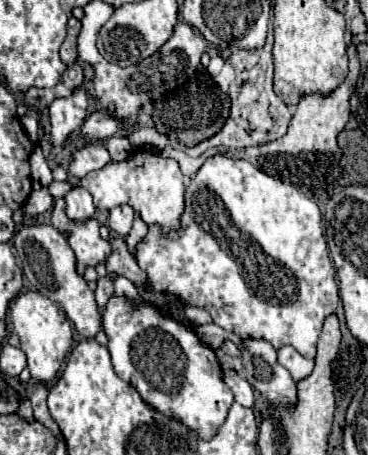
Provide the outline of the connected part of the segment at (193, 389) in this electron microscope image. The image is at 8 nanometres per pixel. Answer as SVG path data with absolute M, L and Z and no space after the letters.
M119 297L109 299L103 313L103 329L109 337L109 353L115 373L131 387L135 387L147 405L171 419L177 419L179 423L195 431L199 439L211 439L217 433L221 423L225 423L227 419L227 411L233 403L233 393L221 379L221 367L213 349L203 345L195 331L169 317L163 317L155 307L147 303L135 307L127 299Z

